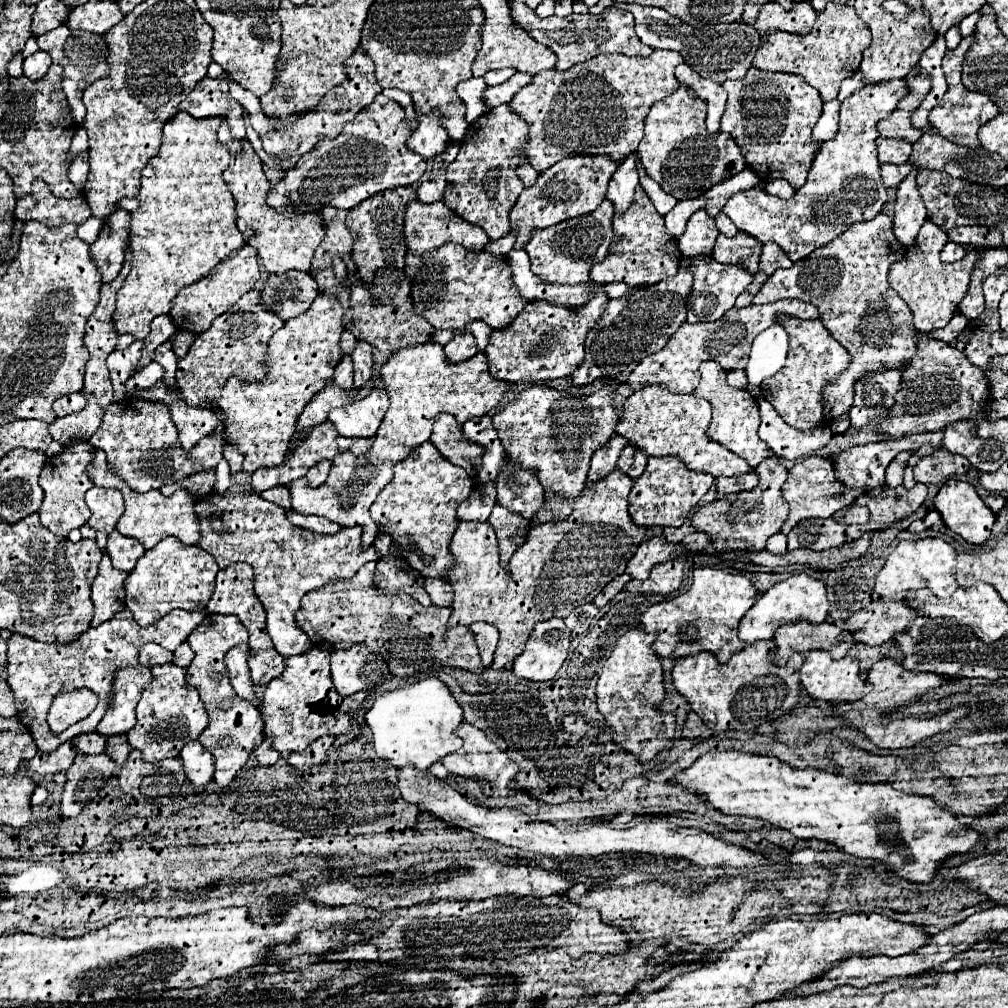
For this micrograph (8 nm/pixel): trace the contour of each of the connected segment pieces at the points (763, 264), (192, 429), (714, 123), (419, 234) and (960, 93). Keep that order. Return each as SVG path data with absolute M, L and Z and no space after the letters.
M766 242L762 246L762 256L760 256L760 270L754 276L754 280L760 282L760 286L764 284L764 280L768 280L768 276L772 276L778 268L790 268L792 260L786 256L786 252L774 244L774 242Z
M158 380L154 386L138 390L138 398L144 398L148 402L162 402L168 406L172 422L178 428L178 440L184 450L192 450L196 442L204 436L208 436L214 430L216 416L208 408L192 408L186 404L184 398L180 398L178 390L168 390L164 380Z
M680 64L676 68L676 78L680 84L686 84L686 88L690 88L696 98L700 98L708 104L706 126L710 132L718 132L720 130L720 118L724 114L724 104L726 104L726 90L720 84L702 78L698 72L694 72L686 64Z
M414 200L408 204L406 210L406 222L404 222L404 238L408 244L408 250L412 254L422 254L422 252L432 252L432 248L438 248L446 242L456 242L464 244L468 250L480 252L488 244L486 232L482 232L478 226L472 226L470 222L462 220L454 210L450 210L444 202L434 202L434 204L422 204L420 200Z
M972 36L962 38L958 48L948 50L944 60L942 60L942 70L944 70L944 76L946 76L946 82L948 82L948 90L946 90L942 102L936 108L932 108L928 122L930 122L930 128L934 128L940 136L946 136L946 140L978 140L980 126L1000 114L998 106L986 94L970 92L960 82L960 66L962 66L964 54L968 52L970 44L972 44Z

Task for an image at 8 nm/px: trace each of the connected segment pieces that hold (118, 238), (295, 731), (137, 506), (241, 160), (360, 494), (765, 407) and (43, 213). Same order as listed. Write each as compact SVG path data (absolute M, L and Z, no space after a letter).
M116 210L104 220L98 240L90 246L90 258L94 260L102 282L112 282L124 262L124 250L128 246L128 212Z
M330 652L328 658L322 658L322 654L290 656L284 658L284 664L284 672L266 686L260 708L264 718L264 734L274 740L274 750L280 754L304 752L316 738L324 734L348 734L350 718L368 692L358 692L346 698L334 692L330 680Z
M102 450L94 452L94 462L90 464L88 474L92 478L92 484L106 486L106 488L116 488L116 490L122 492L122 496L126 500L126 510L116 524L116 530L120 534L140 540L146 550L154 548L166 536L174 536L182 544L196 544L198 542L200 528L198 528L198 516L194 516L196 500L186 490L176 490L172 496L162 496L160 490L150 490L150 492L144 492L144 494L134 492L120 476L116 476L112 472L112 468L106 462L106 454Z
M222 122L218 130L218 140L230 150L232 156L232 162L224 172L224 180L236 200L236 226L246 238L246 244L256 248L258 258L270 274L284 274L288 270L308 272L314 250L324 238L320 214L314 212L306 216L278 216L276 212L272 212L272 208L266 204L270 184L262 172L262 162L252 144L248 140L234 140L226 122Z
M416 344L396 350L388 362L382 364L380 380L380 386L390 396L390 408L380 422L372 448L360 458L354 458L350 452L338 452L338 456L332 460L332 470L326 484L318 488L310 488L306 478L298 478L286 484L292 498L292 508L296 512L322 516L340 524L342 528L356 524L362 526L362 548L370 548L378 536L378 526L370 518L368 508L382 492L382 488L392 480L394 464L398 464L410 454L410 450L430 438L434 418L440 412L450 412L460 424L464 424L476 416L490 414L490 410L502 402L504 394L512 390L512 384L500 382L488 374L486 354L478 352L466 362L448 364L440 344Z
M760 398L758 404L762 416L762 424L758 430L760 440L764 440L780 460L798 460L828 444L826 424L820 424L812 430L798 430L788 426L766 398Z
M38 180L34 184L32 194L18 200L16 204L16 218L22 222L36 220L40 224L46 224L48 228L60 228L62 224L82 224L92 216L92 210L86 204L84 196L72 198L72 200L62 200L56 198L46 184Z

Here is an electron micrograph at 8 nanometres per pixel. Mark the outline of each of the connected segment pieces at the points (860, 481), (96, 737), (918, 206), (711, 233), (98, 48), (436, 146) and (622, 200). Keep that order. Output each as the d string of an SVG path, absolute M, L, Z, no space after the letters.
M942 430L938 432L924 432L924 434L914 434L914 436L904 436L902 440L884 440L884 442L876 442L876 444L864 444L864 446L854 446L854 448L848 448L844 452L838 452L838 454L832 454L830 460L832 460L832 466L834 466L834 474L836 474L836 480L846 484L848 488L854 488L854 490L872 490L872 488L878 488L884 484L884 470L886 466L892 462L892 458L902 452L902 450L908 450L908 448L920 448L922 444L934 444L934 446L942 446Z
M92 732L92 734L74 736L70 742L78 748L78 752L84 752L84 754L102 754L104 746L106 746L106 736L102 736L98 732Z
M912 168L912 172L898 184L898 194L896 194L898 198L896 198L892 228L896 240L904 246L910 246L914 242L918 228L926 222L926 208L916 188L916 174L918 168Z
M698 210L688 220L686 232L678 238L678 248L682 256L710 256L714 248L714 240L718 236L718 228L714 218L710 218L704 210Z
M62 24L62 26L46 32L44 36L38 36L38 46L40 46L40 50L44 50L44 52L48 52L52 56L54 64L64 66L64 82L62 82L62 86L64 86L64 92L68 96L68 104L72 108L72 116L76 120L76 125L79 125L80 120L83 120L86 115L86 108L82 104L82 100L80 100L80 94L94 80L106 76L106 70L110 70L108 64L106 64L108 48L106 48L104 36L82 32L82 30L70 30L70 28L66 28Z
M438 112L416 114L416 116L418 116L420 124L418 124L416 132L406 140L406 146L408 146L408 150L430 160L438 152L442 152L442 148L446 148L448 136L446 136L446 130L442 126L438 126Z
M630 154L612 174L610 178L610 186L608 186L608 194L606 198L614 202L616 212L626 212L626 208L632 204L634 200L634 190L638 186L638 154Z

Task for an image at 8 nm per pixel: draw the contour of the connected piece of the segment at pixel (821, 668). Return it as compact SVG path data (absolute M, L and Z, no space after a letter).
M814 650L806 654L806 660L800 670L800 678L802 678L802 686L812 698L826 702L854 702L864 698L866 692L870 692L870 686L866 686L866 682L860 678L856 658L844 656L840 660L832 660L826 650Z

